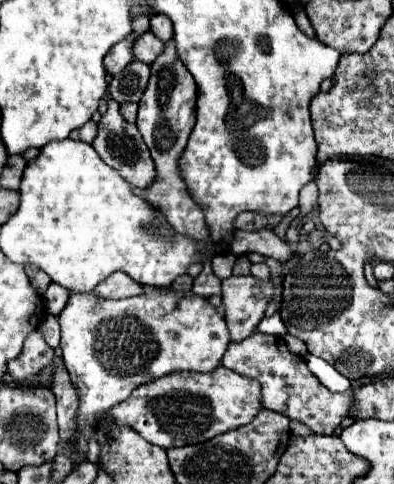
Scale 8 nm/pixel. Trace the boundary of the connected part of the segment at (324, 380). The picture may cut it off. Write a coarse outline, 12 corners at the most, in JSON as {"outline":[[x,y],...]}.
{"outline":[[305,356],[309,370],[325,388],[341,393],[351,388],[349,380],[331,364]]}

